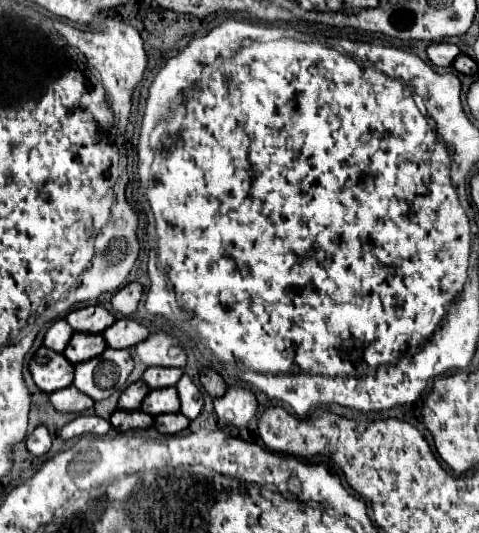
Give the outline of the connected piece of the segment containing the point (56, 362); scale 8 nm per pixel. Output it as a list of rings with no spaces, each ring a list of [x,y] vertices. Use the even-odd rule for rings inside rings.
[[[40,347],[30,361],[30,373],[40,391],[54,393],[72,385],[74,365],[64,355]]]

